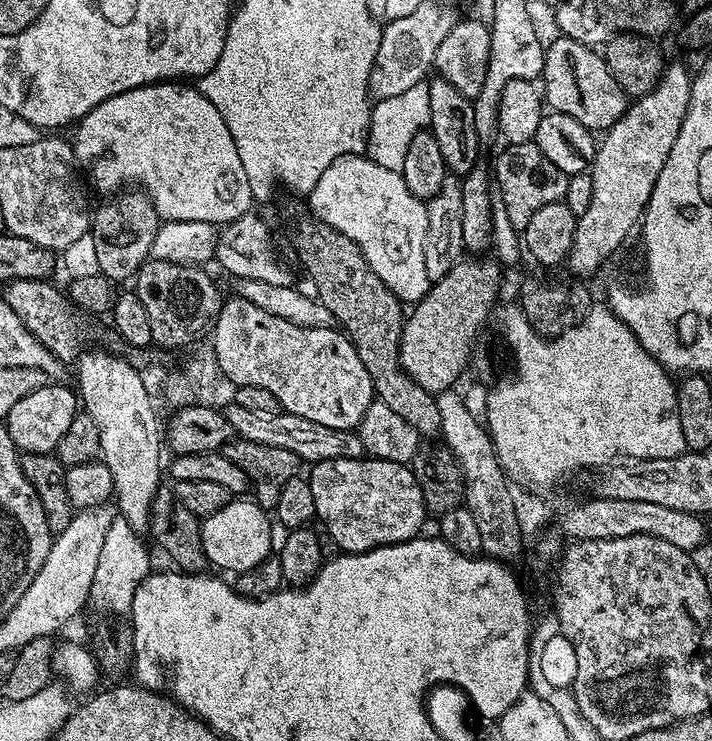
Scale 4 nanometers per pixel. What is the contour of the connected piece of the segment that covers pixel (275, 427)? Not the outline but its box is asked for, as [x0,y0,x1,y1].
[226,402,365,464]

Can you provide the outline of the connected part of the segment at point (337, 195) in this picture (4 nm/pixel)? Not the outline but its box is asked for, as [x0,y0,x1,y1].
[306,154,430,305]

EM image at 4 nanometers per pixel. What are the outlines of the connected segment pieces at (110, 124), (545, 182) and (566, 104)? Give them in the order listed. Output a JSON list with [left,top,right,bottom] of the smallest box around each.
[[74,82,254,226],[494,142,568,230],[542,35,630,130]]

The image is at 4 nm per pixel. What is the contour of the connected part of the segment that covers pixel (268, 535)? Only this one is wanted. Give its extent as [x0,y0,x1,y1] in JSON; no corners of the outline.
[200,498,273,574]

